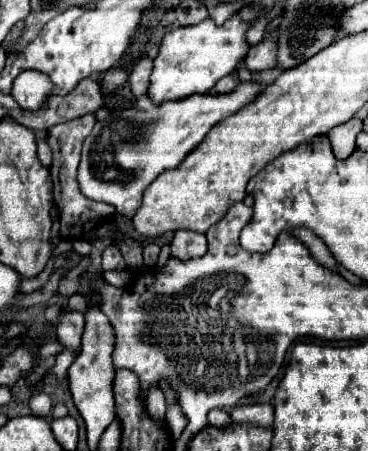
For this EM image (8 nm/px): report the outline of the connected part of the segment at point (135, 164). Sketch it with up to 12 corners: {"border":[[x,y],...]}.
{"border":[[260,86],[160,106],[142,96],[84,140],[80,192],[132,218]]}

